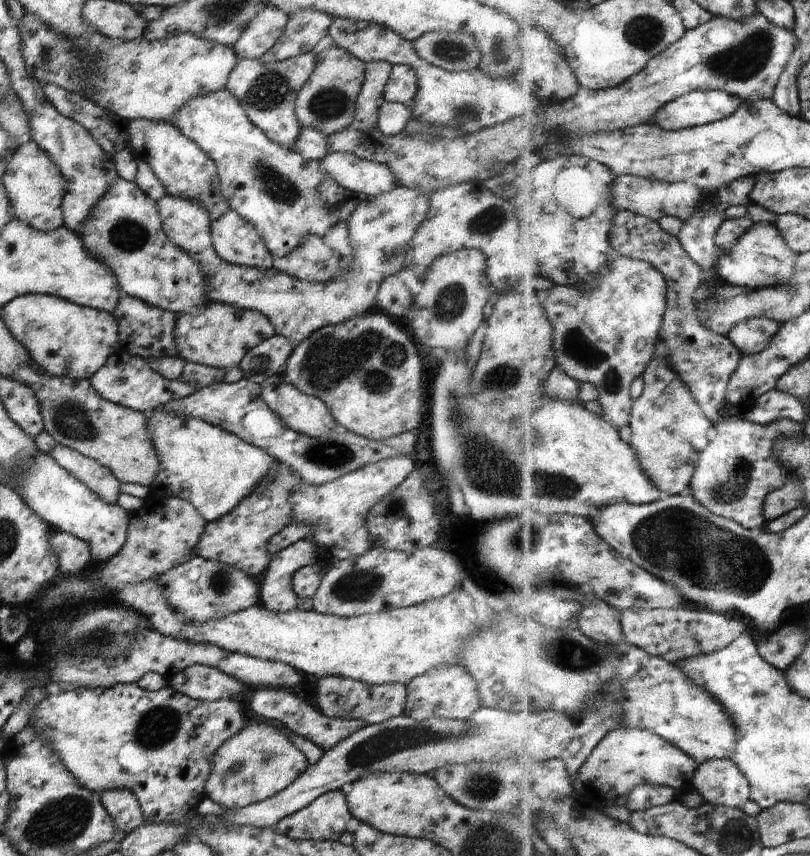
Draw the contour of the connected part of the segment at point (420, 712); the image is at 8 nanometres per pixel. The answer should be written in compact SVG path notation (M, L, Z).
M458 665L440 666L424 672L423 675L409 681L406 692L406 706L403 714L419 721L430 718L466 721L482 707L476 681L469 672Z

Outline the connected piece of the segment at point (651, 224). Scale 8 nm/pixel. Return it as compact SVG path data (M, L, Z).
M630 210L619 211L616 215L612 244L620 255L655 264L667 277L671 291L668 292L668 310L660 332L659 356L666 358L692 388L696 400L703 405L704 412L714 426L722 423L728 408L728 387L732 376L743 362L743 353L730 336L724 336L706 328L699 320L697 298L704 286L704 269L684 248L679 237L668 232L661 221L636 214Z

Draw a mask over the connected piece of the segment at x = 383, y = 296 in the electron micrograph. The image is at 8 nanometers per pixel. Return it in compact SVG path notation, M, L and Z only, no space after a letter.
M394 274L382 280L376 296L375 309L388 316L404 317L411 313L412 298L413 294L409 288Z

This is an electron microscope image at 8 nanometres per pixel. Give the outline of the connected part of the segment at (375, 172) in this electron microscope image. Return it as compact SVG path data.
M344 153L326 155L320 168L342 188L355 193L376 196L396 188L394 176L386 164L360 160L358 156Z

